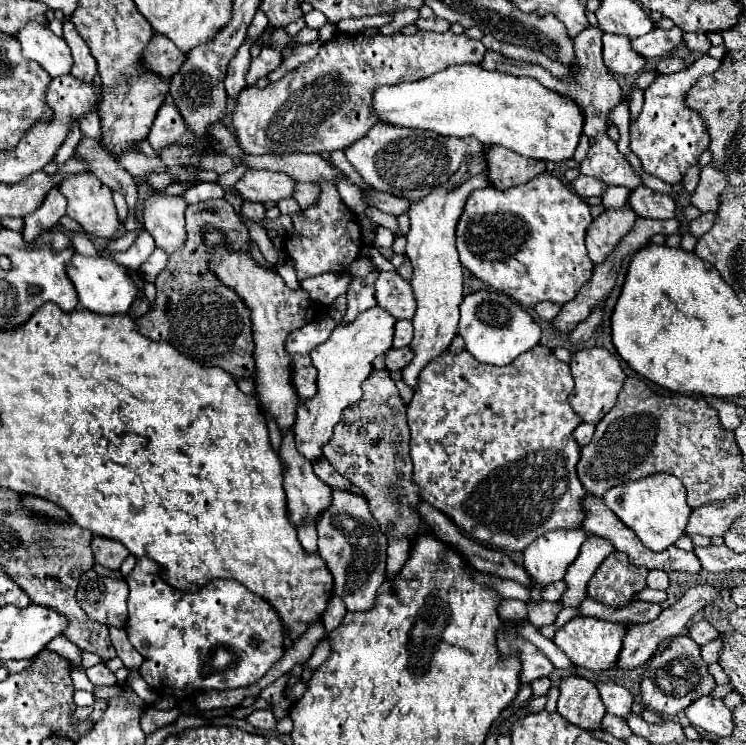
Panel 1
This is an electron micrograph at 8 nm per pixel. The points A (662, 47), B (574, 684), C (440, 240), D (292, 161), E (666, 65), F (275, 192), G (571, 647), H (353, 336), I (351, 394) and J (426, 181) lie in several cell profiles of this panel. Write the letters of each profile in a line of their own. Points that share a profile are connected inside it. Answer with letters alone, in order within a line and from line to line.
A
B
C
D
E
F
G
H I
J

